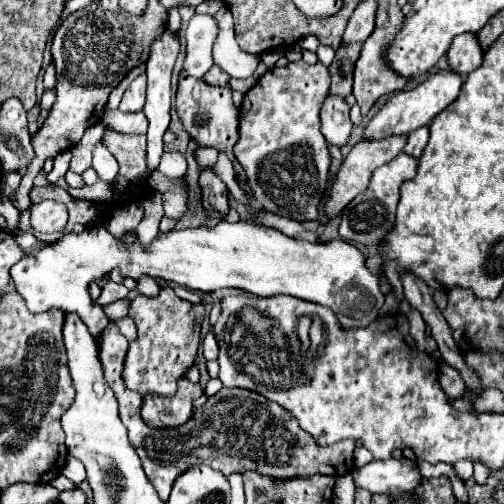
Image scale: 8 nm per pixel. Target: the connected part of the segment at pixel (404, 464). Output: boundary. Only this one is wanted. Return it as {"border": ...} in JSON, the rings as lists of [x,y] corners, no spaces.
{"border":[[[383,459],[357,467],[351,473],[357,489],[369,493],[407,493],[421,483],[417,467],[409,459]]]}

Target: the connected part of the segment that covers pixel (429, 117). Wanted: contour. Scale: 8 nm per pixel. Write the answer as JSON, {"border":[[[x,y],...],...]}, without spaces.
{"border":[[[439,71],[435,75],[431,75],[427,81],[423,81],[421,85],[417,85],[413,91],[399,91],[395,93],[383,107],[381,111],[367,123],[365,131],[363,131],[363,139],[369,141],[377,141],[389,135],[407,135],[423,125],[429,125],[433,121],[435,115],[439,115],[445,107],[449,107],[459,91],[461,91],[461,77],[457,73],[451,71]]]}

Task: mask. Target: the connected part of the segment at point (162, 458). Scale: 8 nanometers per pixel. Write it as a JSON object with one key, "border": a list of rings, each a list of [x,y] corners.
{"border":[[[107,325],[101,333],[101,365],[109,387],[115,391],[119,403],[119,417],[129,429],[129,441],[135,447],[143,469],[153,483],[161,501],[169,499],[175,479],[195,465],[209,465],[221,471],[225,477],[231,473],[257,471],[273,479],[311,477],[311,475],[347,475],[353,463],[355,441],[345,439],[333,447],[319,447],[309,433],[305,433],[297,419],[291,417],[281,405],[265,399],[259,393],[247,389],[221,389],[211,395],[205,407],[197,409],[193,417],[173,429],[153,429],[141,419],[141,395],[133,393],[123,383],[123,365],[129,341],[119,333],[117,325]]]}

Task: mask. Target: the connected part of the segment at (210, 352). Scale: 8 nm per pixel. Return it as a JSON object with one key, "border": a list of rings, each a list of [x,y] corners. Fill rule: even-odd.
{"border":[[[207,333],[205,341],[203,341],[203,357],[209,361],[209,359],[217,359],[217,353],[219,353],[219,347],[217,347],[217,341],[215,341],[215,335],[213,333]]]}

